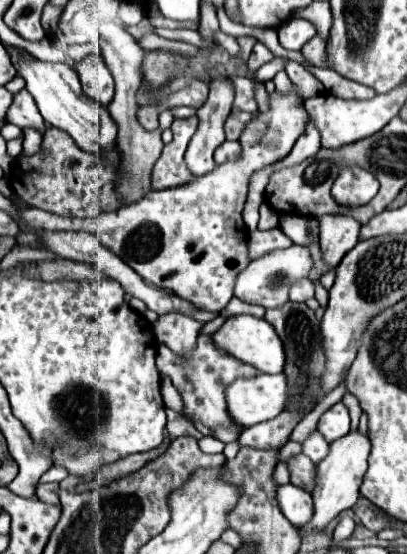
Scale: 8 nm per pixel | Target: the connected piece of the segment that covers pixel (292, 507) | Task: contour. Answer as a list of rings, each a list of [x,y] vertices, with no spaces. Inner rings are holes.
[[[285,484],[277,492],[277,500],[281,512],[295,528],[303,528],[313,518],[313,500],[309,492],[293,484]]]

